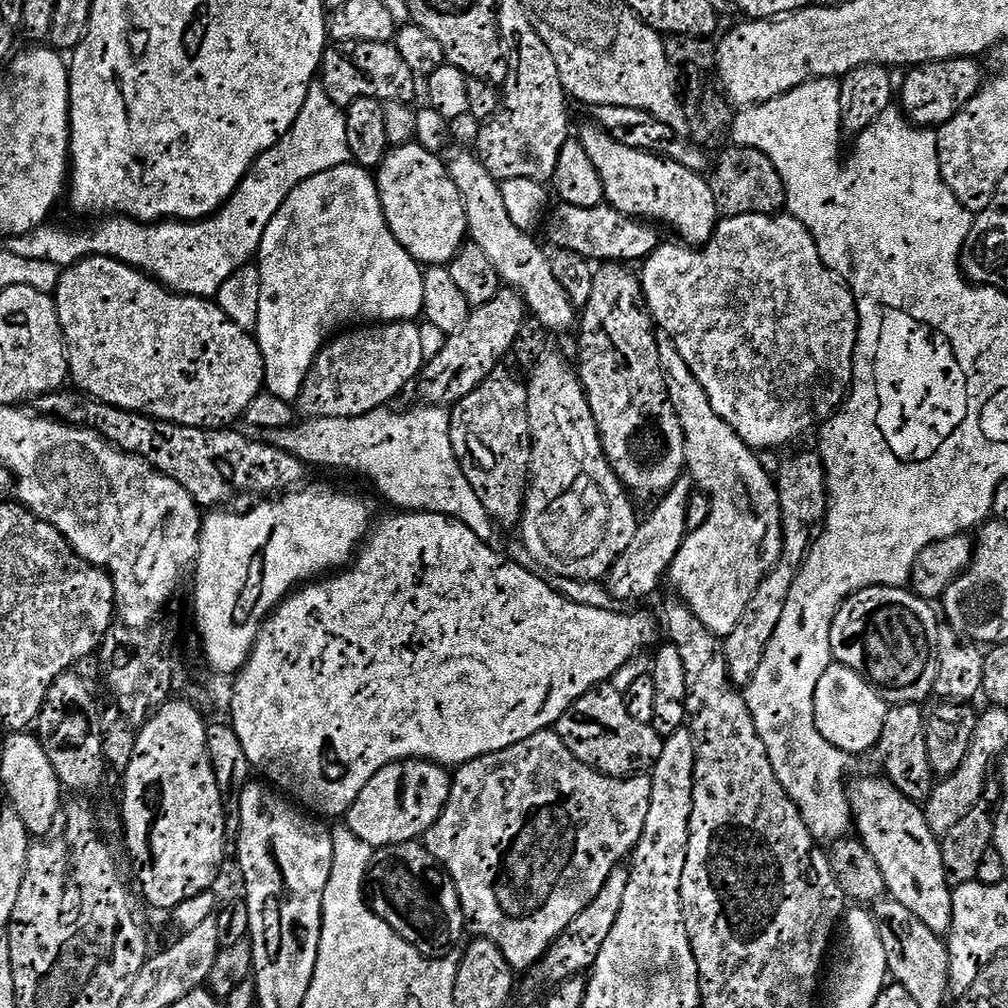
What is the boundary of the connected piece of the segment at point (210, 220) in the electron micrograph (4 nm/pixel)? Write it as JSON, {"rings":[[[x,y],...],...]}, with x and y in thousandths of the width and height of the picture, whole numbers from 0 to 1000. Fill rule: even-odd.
{"rings":[[[311,81],[304,93],[304,101],[300,101],[300,109],[292,121],[292,125],[268,149],[264,149],[250,163],[250,167],[240,177],[240,181],[232,188],[232,192],[215,210],[202,218],[189,220],[152,220],[140,222],[137,218],[126,216],[107,216],[100,226],[48,226],[41,224],[33,230],[21,234],[10,234],[3,239],[3,246],[10,252],[18,252],[18,256],[34,256],[56,262],[60,267],[71,265],[79,258],[89,254],[108,254],[117,260],[127,262],[130,266],[138,266],[152,278],[159,279],[164,286],[179,291],[180,294],[200,294],[214,296],[217,286],[237,266],[245,263],[255,253],[260,232],[264,232],[264,224],[276,212],[280,200],[304,177],[312,177],[312,173],[319,173],[323,169],[331,169],[335,165],[346,162],[347,141],[343,141],[343,111],[323,93],[320,83]]]}

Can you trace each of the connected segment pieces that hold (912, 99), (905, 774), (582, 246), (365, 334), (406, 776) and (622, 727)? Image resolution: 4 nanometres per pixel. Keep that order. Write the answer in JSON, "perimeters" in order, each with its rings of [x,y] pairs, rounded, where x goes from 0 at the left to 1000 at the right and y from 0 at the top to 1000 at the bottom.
{"perimeters":[[[[953,58],[951,60],[926,60],[924,63],[910,63],[900,68],[901,76],[897,84],[891,87],[891,103],[898,115],[909,125],[932,125],[942,121],[946,113],[950,113],[972,91],[974,74],[967,59]]],[[[890,698],[882,701],[879,720],[875,720],[875,732],[871,739],[876,769],[899,792],[919,796],[927,781],[927,767],[923,760],[923,748],[919,744],[918,703],[913,698]]],[[[553,201],[543,211],[540,226],[545,243],[554,247],[566,248],[579,257],[589,260],[628,261],[642,257],[655,243],[653,229],[646,221],[617,213],[602,202],[593,205],[565,204],[564,201]]],[[[374,320],[372,323],[357,324],[334,332],[317,346],[298,385],[296,409],[297,412],[299,409],[299,414],[358,413],[388,402],[388,397],[409,376],[410,380],[418,372],[423,354],[419,351],[419,331],[412,320]]],[[[398,754],[392,758],[384,758],[355,788],[343,807],[343,820],[359,835],[363,835],[371,843],[389,841],[392,837],[405,837],[408,833],[416,834],[421,826],[435,815],[442,796],[446,792],[448,770],[445,763],[438,758],[430,758],[428,754]]],[[[600,677],[569,695],[551,718],[550,725],[558,732],[565,748],[569,748],[569,752],[602,770],[618,772],[642,767],[653,756],[660,731],[653,729],[646,717],[633,716],[633,712],[625,708],[620,688],[616,684],[615,688],[607,681]]]]}

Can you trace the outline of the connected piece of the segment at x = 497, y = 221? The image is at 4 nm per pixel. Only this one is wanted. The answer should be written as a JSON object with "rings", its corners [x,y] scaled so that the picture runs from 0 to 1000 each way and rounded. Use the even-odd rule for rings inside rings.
{"rings":[[[452,151],[448,156],[443,156],[442,162],[446,177],[460,201],[467,241],[478,244],[478,252],[486,256],[486,264],[494,268],[497,279],[503,285],[514,291],[523,309],[535,321],[539,321],[549,330],[562,328],[566,321],[568,324],[572,320],[573,308],[568,305],[558,284],[554,284],[554,276],[546,272],[544,250],[536,247],[523,229],[510,224],[509,217],[502,208],[497,180],[481,169],[475,154],[465,151]]]}

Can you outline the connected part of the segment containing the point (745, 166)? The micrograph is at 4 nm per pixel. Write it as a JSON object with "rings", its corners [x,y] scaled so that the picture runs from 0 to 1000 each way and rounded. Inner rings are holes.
{"rings":[[[722,145],[705,164],[702,184],[708,192],[708,204],[715,215],[735,214],[736,212],[771,213],[779,205],[778,182],[768,169],[768,161],[747,147]]]}

